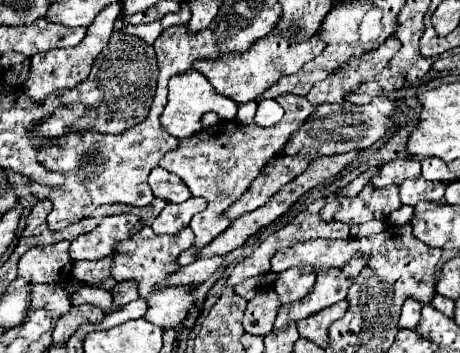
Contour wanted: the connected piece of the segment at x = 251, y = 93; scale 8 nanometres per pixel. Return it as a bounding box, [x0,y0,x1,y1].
[195,29,323,103]

